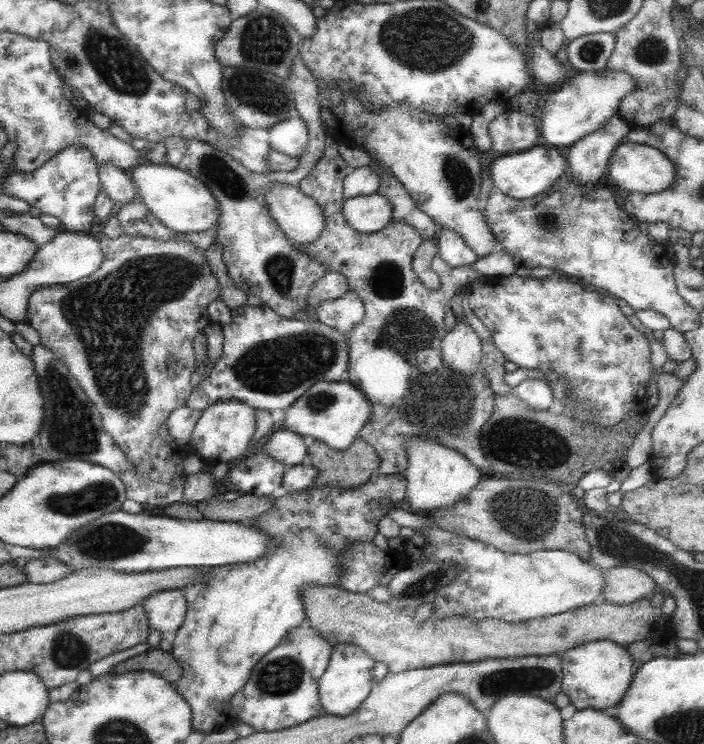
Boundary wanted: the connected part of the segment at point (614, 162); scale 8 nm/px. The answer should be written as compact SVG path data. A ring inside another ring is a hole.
M621 142L613 152L607 162L609 178L619 186L619 190L627 190L629 194L659 194L671 188L675 180L675 170L671 166L671 160L667 160L659 150L651 146L641 146L641 144L629 144Z

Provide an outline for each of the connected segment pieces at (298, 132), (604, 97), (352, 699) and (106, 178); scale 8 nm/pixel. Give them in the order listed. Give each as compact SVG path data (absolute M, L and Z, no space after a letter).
M299 116L281 120L281 122L273 124L267 132L269 132L269 138L267 138L269 150L279 152L293 160L297 160L303 154L307 142L309 142L307 126Z
M609 70L605 74L595 74L595 72L575 72L571 82L563 82L559 90L547 96L541 122L539 122L539 132L541 140L551 146L573 146L575 142L583 140L585 136L597 132L609 118L613 118L619 110L621 100L635 92L637 82L617 70Z
M341 642L333 646L329 664L319 678L319 706L327 712L327 716L349 716L353 714L353 710L359 708L359 704L367 698L375 684L373 666L375 662L367 658L367 654L357 646Z
M97 166L97 174L99 174L99 184L101 184L101 192L115 204L115 208L119 210L121 206L137 200L135 198L135 190L133 190L133 182L127 170L119 170L113 166Z

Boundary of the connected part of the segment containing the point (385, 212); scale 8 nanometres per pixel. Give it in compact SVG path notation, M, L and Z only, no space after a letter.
M379 194L347 198L343 202L343 220L361 234L375 234L393 222L391 202Z

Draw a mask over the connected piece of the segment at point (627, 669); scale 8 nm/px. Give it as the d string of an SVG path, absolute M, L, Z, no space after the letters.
M599 640L599 642L587 642L583 646L575 646L571 650L565 650L561 654L561 674L563 684L561 692L567 696L569 706L575 710L607 710L615 708L619 700L623 700L623 694L627 686L631 686L631 678L635 676L635 664L631 662L631 656L617 644Z

